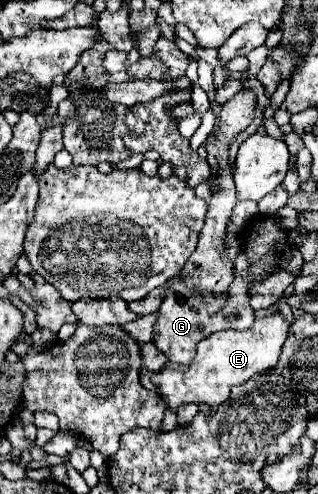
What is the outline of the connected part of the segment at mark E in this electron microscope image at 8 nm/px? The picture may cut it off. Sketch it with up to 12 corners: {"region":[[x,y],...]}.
{"region":[[277,313],[199,341],[187,365],[151,381],[173,413],[215,411],[231,387],[275,367],[289,323]]}

